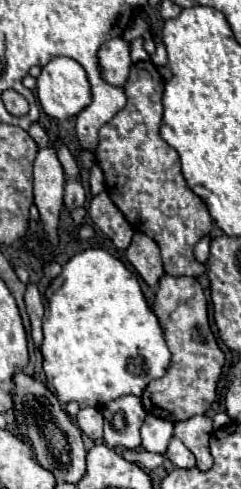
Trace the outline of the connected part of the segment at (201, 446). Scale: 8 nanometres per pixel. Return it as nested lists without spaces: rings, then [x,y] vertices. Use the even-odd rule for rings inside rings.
[[[192,417],[188,421],[174,425],[174,435],[194,453],[196,466],[203,472],[213,465],[213,458],[208,451],[208,439],[212,431],[210,417]]]

